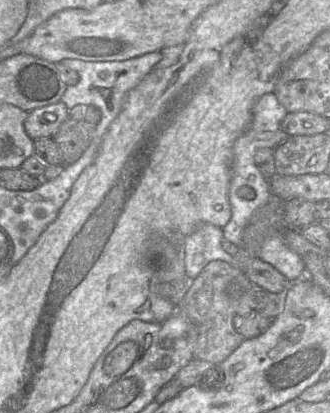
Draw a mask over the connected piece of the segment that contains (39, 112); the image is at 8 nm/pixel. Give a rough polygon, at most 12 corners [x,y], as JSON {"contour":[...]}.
{"contour":[[59,101],[28,112],[25,132],[34,141],[53,137],[69,118]]}

